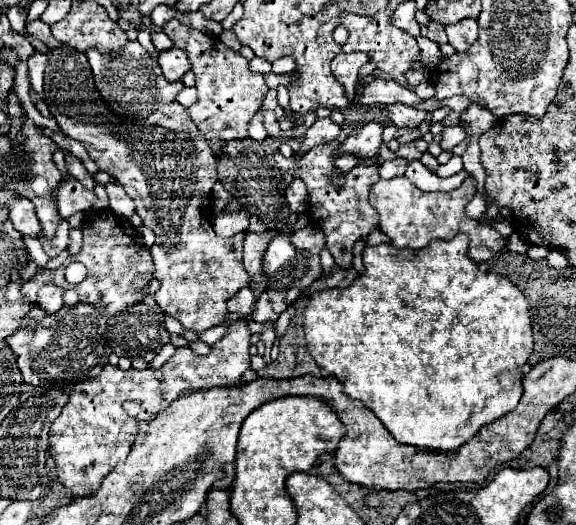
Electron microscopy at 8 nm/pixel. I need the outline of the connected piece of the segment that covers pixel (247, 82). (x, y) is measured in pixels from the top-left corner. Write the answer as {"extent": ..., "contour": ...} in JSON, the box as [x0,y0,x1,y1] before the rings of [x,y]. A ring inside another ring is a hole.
{"extent":[162,19,268,157],"contour":[[[176,19],[168,21],[162,27],[162,31],[174,41],[176,47],[188,53],[192,71],[196,75],[196,89],[198,89],[198,103],[194,103],[188,111],[190,111],[192,121],[200,129],[200,133],[208,139],[212,151],[220,157],[224,155],[222,153],[224,143],[248,137],[248,131],[246,131],[248,123],[254,117],[254,113],[260,109],[268,93],[264,75],[250,71],[248,59],[228,49],[218,37],[204,35],[188,25],[182,25]]]}

